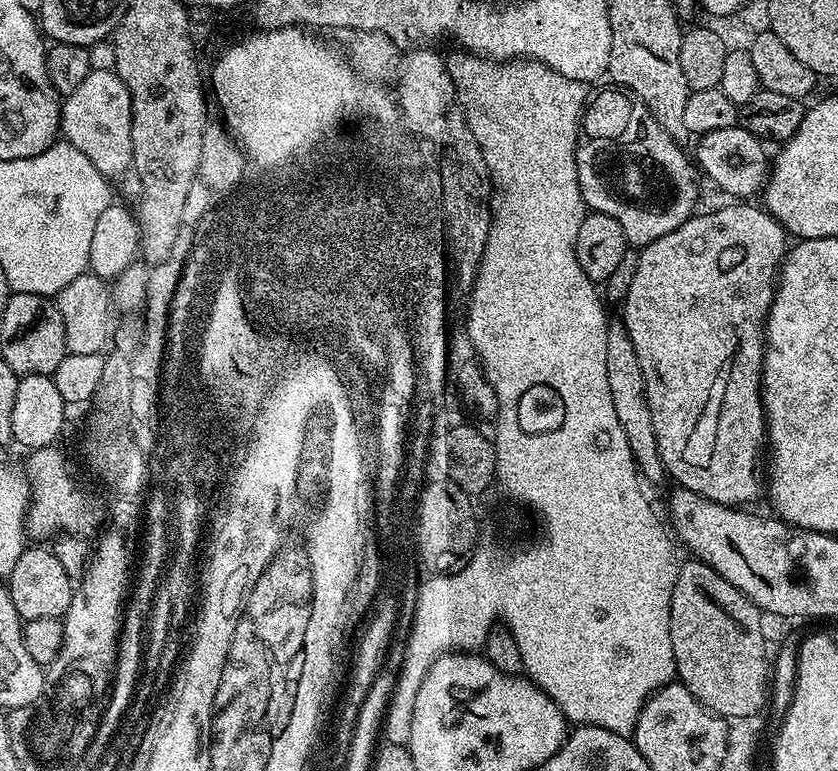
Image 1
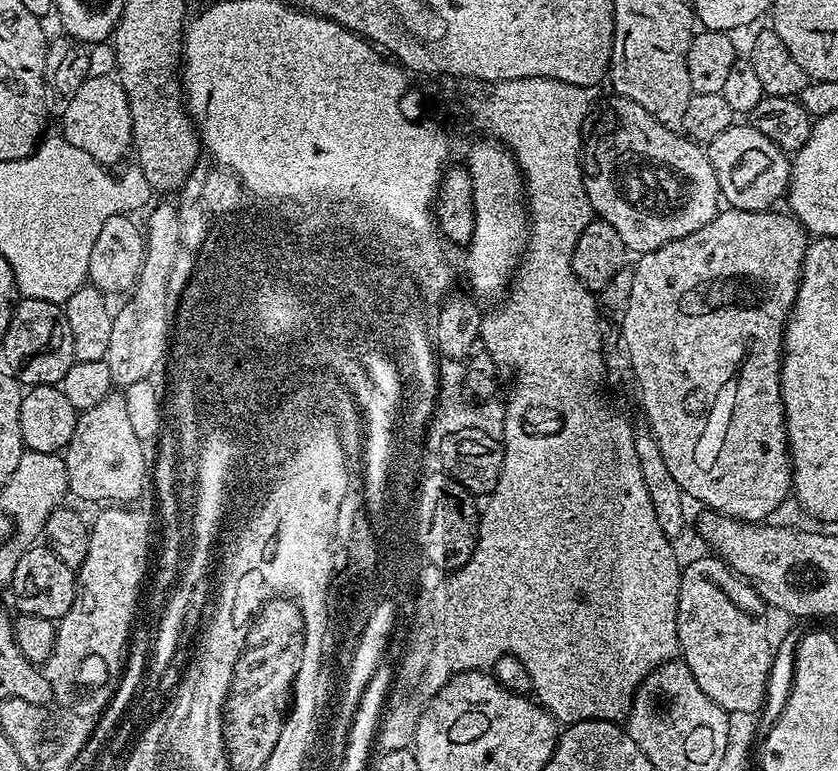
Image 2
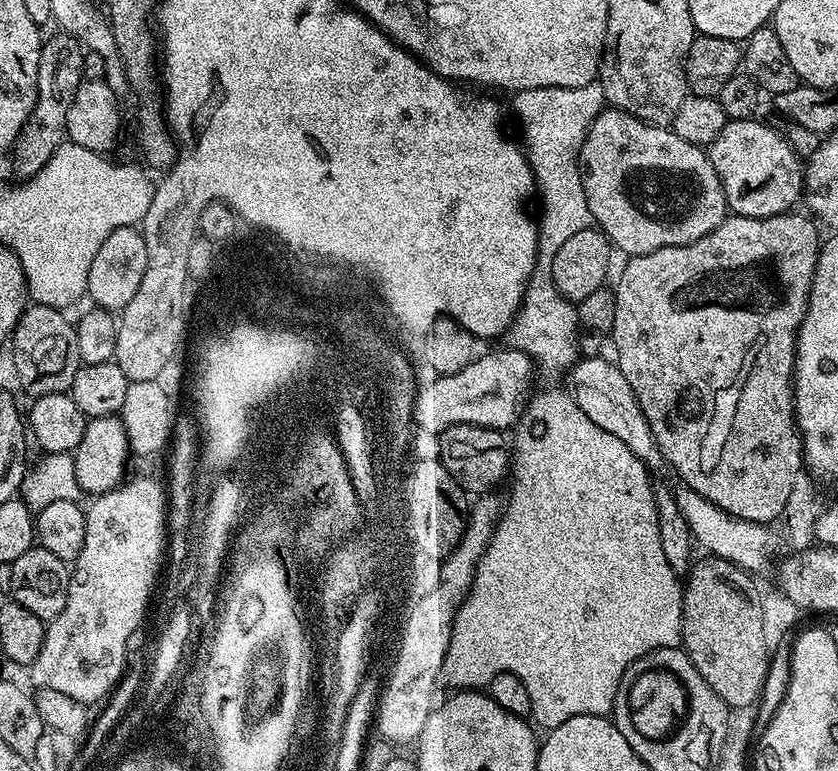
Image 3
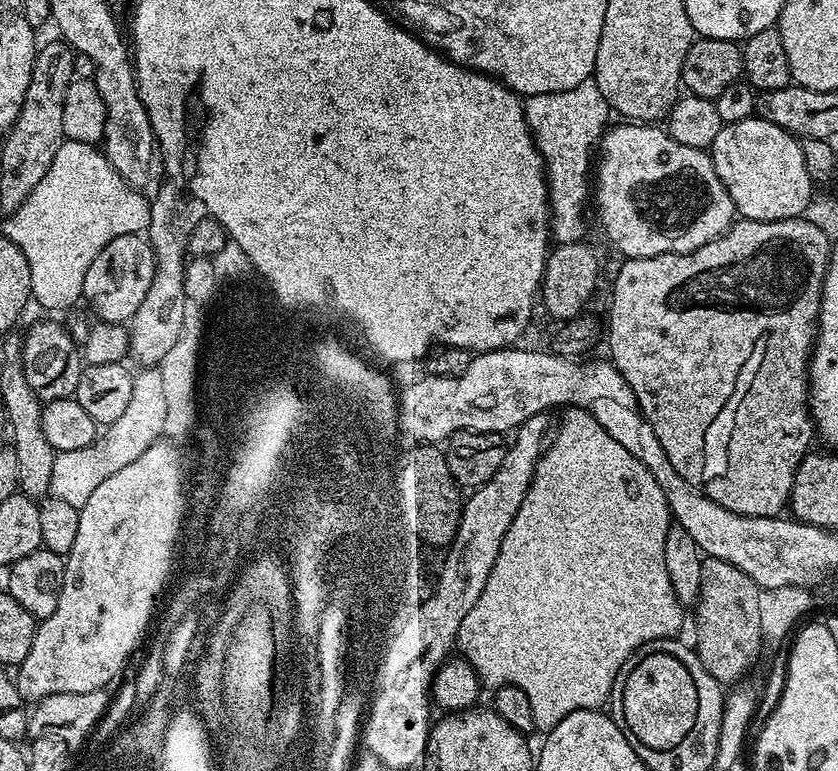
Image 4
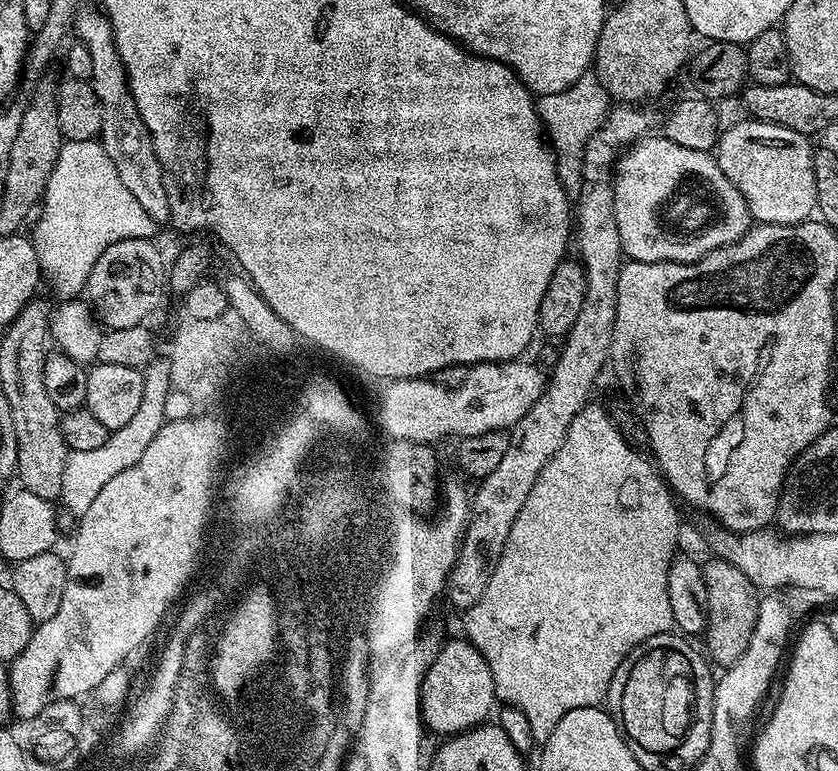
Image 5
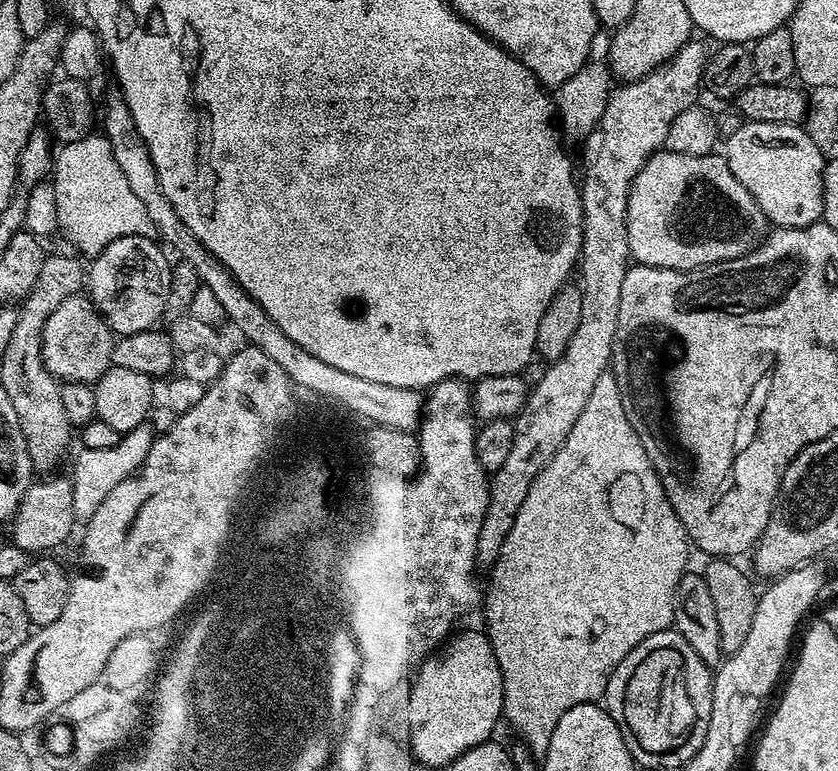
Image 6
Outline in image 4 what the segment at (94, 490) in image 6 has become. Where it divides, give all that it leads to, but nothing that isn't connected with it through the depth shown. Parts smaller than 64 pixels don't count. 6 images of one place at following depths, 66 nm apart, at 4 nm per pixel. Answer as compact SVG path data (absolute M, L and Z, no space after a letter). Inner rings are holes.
M144 366L139 371L140 373L137 371L132 377L130 406L126 406L121 417L107 425L90 447L62 451L55 455L51 487L57 499L80 509L99 483L104 482L110 474L117 473L123 466L130 465L139 455L144 454L154 441L163 437L166 430L166 401L162 374L156 366Z

